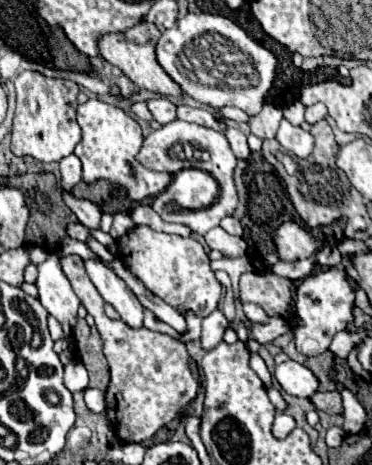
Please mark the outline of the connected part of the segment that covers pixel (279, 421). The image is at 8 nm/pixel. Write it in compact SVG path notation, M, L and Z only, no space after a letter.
M276 416L272 432L274 432L274 436L276 436L276 438L284 438L284 436L294 428L294 426L296 426L294 418L280 418L280 416Z

